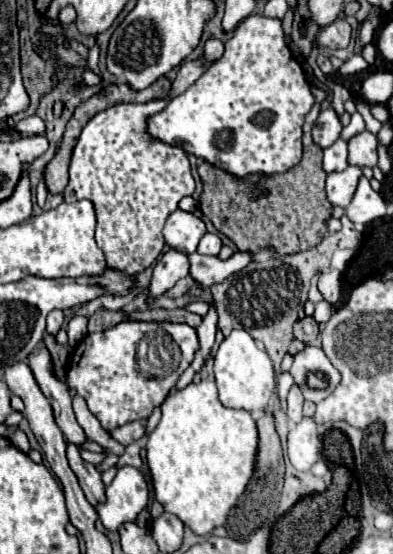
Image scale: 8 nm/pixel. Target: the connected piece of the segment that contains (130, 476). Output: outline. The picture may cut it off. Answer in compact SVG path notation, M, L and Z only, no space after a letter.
M122 466L112 484L106 486L106 502L96 508L102 524L108 530L118 530L120 524L136 520L138 512L148 504L148 484L142 470Z

